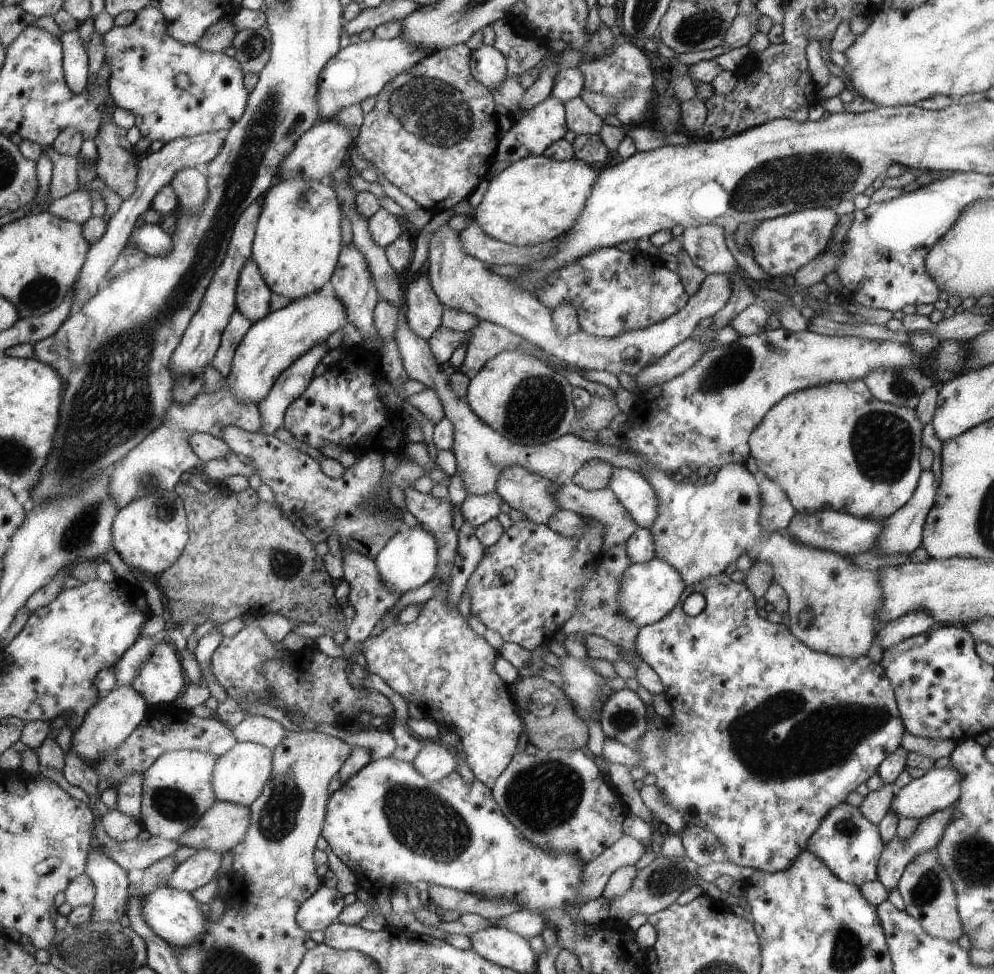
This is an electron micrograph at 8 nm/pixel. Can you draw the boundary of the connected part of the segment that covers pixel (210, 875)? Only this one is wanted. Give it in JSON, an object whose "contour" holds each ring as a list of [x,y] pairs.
{"contour":[[[202,849],[181,863],[167,886],[186,892],[195,892],[197,888],[206,886],[217,878],[221,872],[222,852],[217,850]]]}

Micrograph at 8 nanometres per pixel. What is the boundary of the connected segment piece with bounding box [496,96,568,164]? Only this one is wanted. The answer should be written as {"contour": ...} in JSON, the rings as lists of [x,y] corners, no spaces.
{"contour":[[[547,96],[541,102],[523,110],[521,118],[513,121],[513,126],[505,133],[497,149],[497,161],[507,161],[511,164],[518,162],[521,158],[530,155],[542,155],[552,144],[560,140],[568,131],[567,118],[564,114],[564,104],[556,97]]]}

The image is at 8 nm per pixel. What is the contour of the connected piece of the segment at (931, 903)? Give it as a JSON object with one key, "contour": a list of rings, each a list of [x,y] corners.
{"contour":[[[935,850],[921,852],[912,860],[900,877],[896,889],[903,899],[905,912],[917,920],[929,936],[947,941],[958,940],[963,932],[963,926],[960,924],[959,910],[956,909],[956,892]]]}

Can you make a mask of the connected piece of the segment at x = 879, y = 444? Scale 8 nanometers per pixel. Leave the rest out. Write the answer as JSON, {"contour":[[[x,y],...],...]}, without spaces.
{"contour":[[[863,380],[825,382],[786,395],[749,436],[748,450],[759,475],[773,480],[785,492],[796,512],[815,513],[828,509],[882,520],[904,507],[916,491],[921,472],[917,462],[921,428],[923,424],[913,409],[879,402],[869,394]]]}

